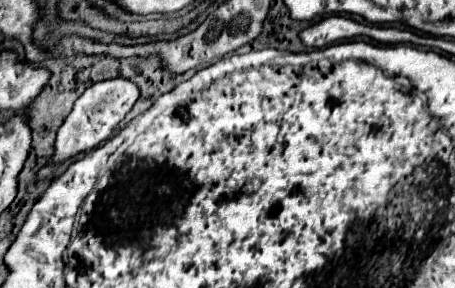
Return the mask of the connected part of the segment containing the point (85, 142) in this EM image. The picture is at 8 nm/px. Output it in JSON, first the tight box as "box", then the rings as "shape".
{"box":[36,78,140,180],"shape":[[[114,78],[114,80],[104,80],[104,82],[94,82],[74,104],[72,112],[66,116],[64,124],[56,132],[56,142],[54,142],[54,152],[50,160],[36,172],[36,180],[46,180],[52,178],[54,172],[60,168],[62,162],[76,158],[78,154],[84,154],[104,140],[108,140],[114,132],[114,128],[124,120],[124,116],[130,112],[134,102],[138,100],[140,90],[134,82],[126,78]]]}

